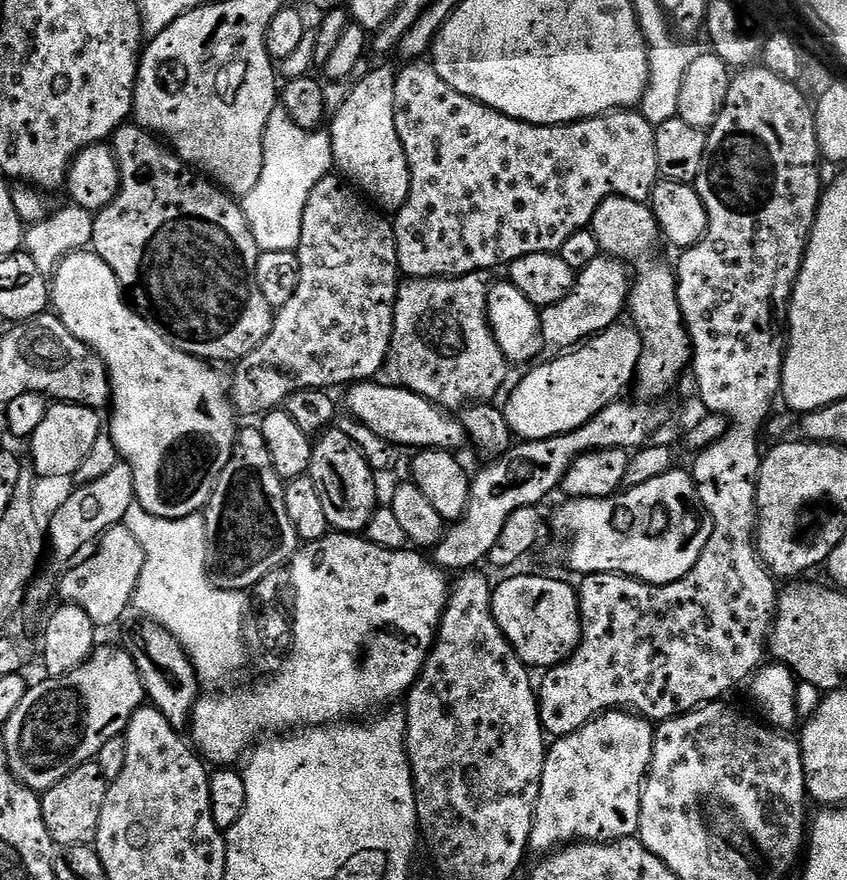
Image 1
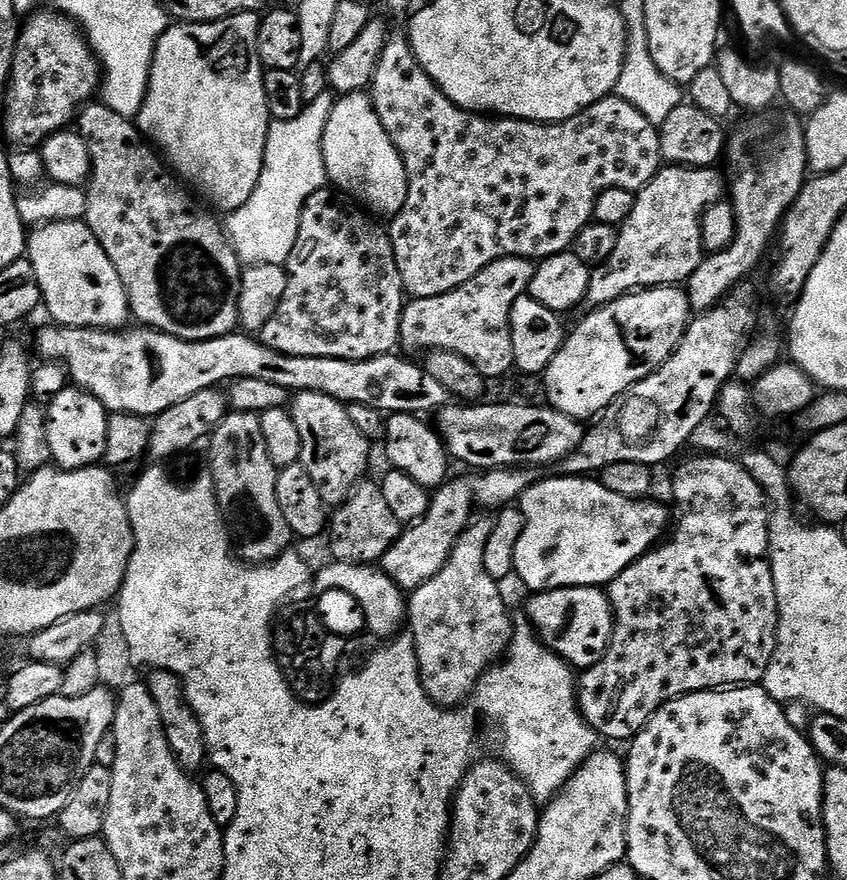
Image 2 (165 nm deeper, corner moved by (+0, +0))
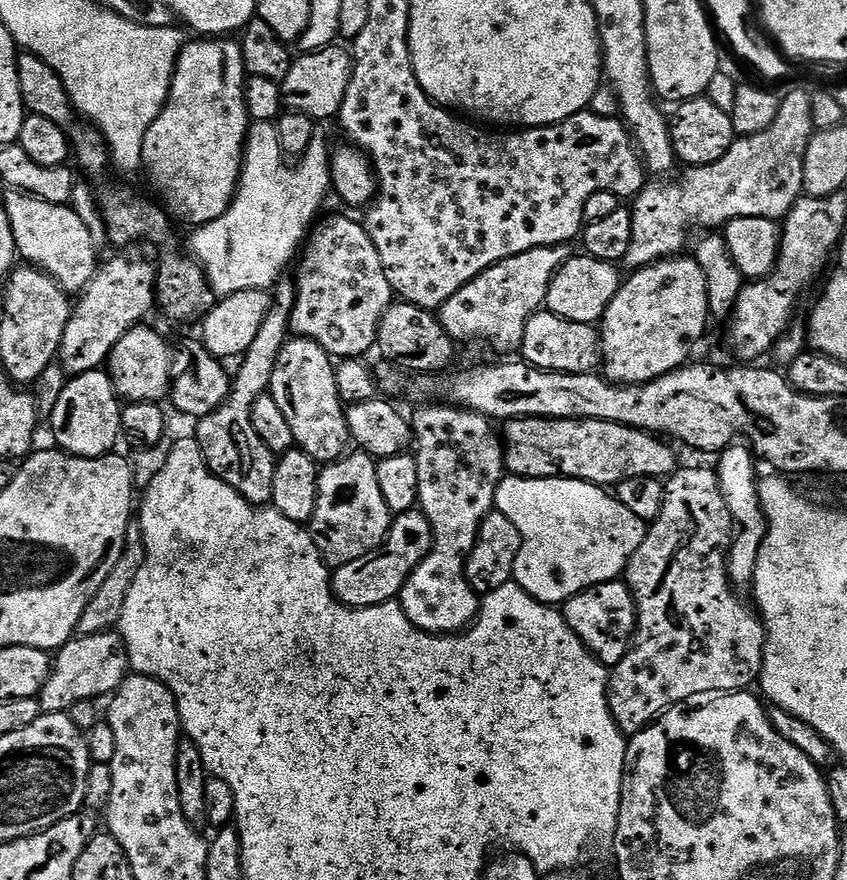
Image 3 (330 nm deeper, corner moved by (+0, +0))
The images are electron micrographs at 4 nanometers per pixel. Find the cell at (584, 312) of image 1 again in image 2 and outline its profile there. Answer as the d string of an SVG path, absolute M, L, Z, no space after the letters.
M664 166L648 185L635 193L634 210L630 210L630 218L619 225L618 246L614 246L614 254L606 258L604 264L597 264L591 269L592 277L588 287L587 303L592 308L601 308L618 298L627 296L630 292L638 292L646 288L666 288L680 286L692 277L694 270L704 260L706 255L702 242L700 217L715 204L721 203L726 196L726 184L716 173L715 167L682 168L679 166Z

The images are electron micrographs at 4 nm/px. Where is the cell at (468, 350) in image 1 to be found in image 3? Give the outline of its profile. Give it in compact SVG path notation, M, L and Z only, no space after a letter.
M568 244L542 246L514 254L494 266L490 266L478 278L474 278L458 294L438 309L442 326L453 340L485 340L500 352L520 352L522 334L526 334L526 322L534 313L547 305L550 282L554 274L570 258Z

